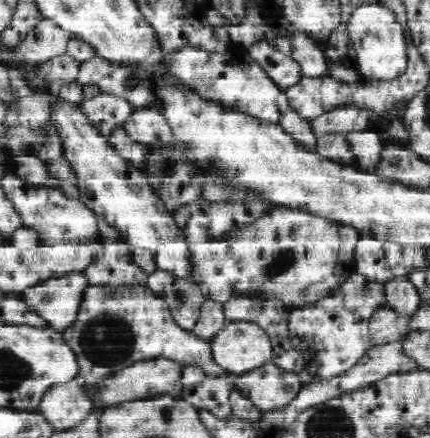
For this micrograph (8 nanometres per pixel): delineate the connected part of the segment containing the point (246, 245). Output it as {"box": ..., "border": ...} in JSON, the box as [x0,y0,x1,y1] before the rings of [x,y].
{"box":[191,209,360,305],"border":[[[275,209],[269,215],[265,215],[263,219],[257,219],[255,223],[251,223],[247,227],[232,227],[232,229],[241,229],[241,231],[233,231],[229,237],[223,237],[223,239],[213,238],[213,241],[191,243],[191,253],[195,253],[193,263],[199,265],[199,273],[201,273],[201,275],[196,275],[196,278],[203,279],[199,285],[205,292],[207,299],[219,302],[221,305],[225,304],[227,300],[249,297],[249,295],[257,295],[261,299],[279,299],[285,305],[307,305],[307,301],[319,301],[319,297],[323,297],[323,293],[331,293],[331,289],[335,289],[335,285],[338,287],[339,283],[343,283],[345,277],[349,277],[355,271],[356,265],[353,255],[355,255],[355,243],[357,243],[360,234],[355,231],[353,226],[341,225],[340,221],[329,221],[329,219],[315,217],[311,213],[295,211],[295,209]]]}

